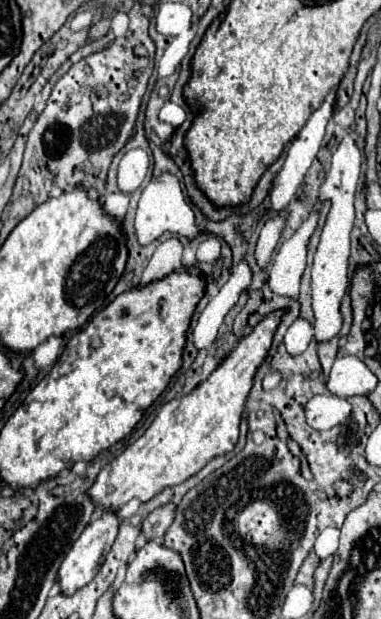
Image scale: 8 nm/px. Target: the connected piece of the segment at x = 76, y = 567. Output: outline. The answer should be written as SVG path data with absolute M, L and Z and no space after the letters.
M105 510L105 512L99 514L99 516L83 530L83 534L75 540L75 544L71 546L71 550L69 550L69 554L65 556L65 560L63 560L61 568L59 568L59 574L57 574L59 586L61 586L61 590L63 590L65 594L73 594L75 590L79 590L81 586L85 586L87 582L93 580L93 576L99 572L99 568L101 568L101 564L103 564L107 552L111 550L111 546L113 546L113 542L115 542L115 538L117 538L119 524L121 524L121 520L119 520L117 512Z

